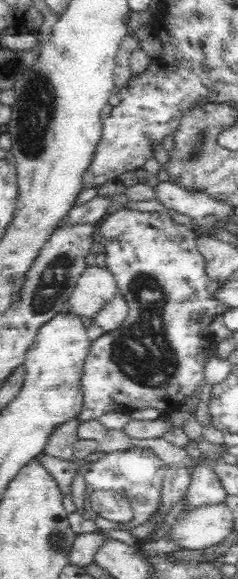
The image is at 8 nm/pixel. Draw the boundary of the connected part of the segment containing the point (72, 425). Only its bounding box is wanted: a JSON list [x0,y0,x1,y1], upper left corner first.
[45,417,80,459]

